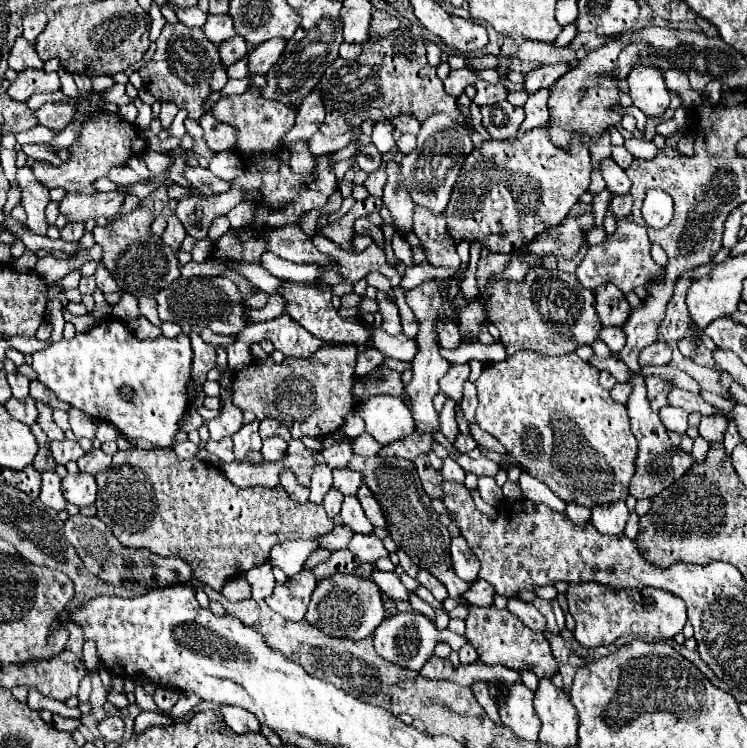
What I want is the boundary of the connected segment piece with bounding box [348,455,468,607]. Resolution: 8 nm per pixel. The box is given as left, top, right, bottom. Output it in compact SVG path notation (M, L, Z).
M354 455L348 463L350 469L358 469L362 473L364 483L368 489L374 493L376 501L380 503L384 517L386 517L386 529L394 543L402 547L402 551L422 569L428 569L438 581L442 581L448 589L448 595L456 599L460 605L468 607L460 595L468 591L468 583L460 581L452 569L452 561L448 555L448 543L450 543L450 533L448 529L438 521L438 513L432 507L432 499L424 493L422 483L418 479L418 471L412 461L394 457L394 455L376 455L376 457L362 457Z

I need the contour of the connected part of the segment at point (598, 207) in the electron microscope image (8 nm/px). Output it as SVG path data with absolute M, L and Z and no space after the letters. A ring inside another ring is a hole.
M604 189L602 190L598 196L595 196L592 203L593 203L593 211L595 216L595 225L597 227L603 228L603 219L605 218L605 211L607 210L608 203L612 199L612 194L609 190Z

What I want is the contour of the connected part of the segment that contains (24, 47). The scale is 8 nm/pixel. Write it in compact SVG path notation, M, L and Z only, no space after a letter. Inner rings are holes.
M22 35L14 41L10 55L8 55L8 65L14 71L24 71L24 69L42 69L44 61L38 57L34 45L30 45Z

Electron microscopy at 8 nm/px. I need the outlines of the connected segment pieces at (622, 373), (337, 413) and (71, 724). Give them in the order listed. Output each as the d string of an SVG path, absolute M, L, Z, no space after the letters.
M594 357L594 359L590 359L590 365L594 365L596 369L608 369L614 377L616 377L616 381L620 381L620 383L624 383L624 381L628 381L634 373L632 371L628 371L622 363L620 363L620 359L616 359L616 357L608 357L608 359L600 359L600 357Z
M326 345L316 351L316 355L308 355L306 359L284 357L282 363L274 363L270 357L262 361L252 361L246 369L234 373L234 403L242 411L252 411L256 419L276 419L286 425L294 439L304 435L308 437L326 437L342 427L344 417L354 409L352 403L352 383L354 383L354 367L356 367L358 347L352 345Z
M54 715L54 727L60 729L60 731L76 731L80 727L80 721L78 719L66 719L66 717L60 717L60 715Z

